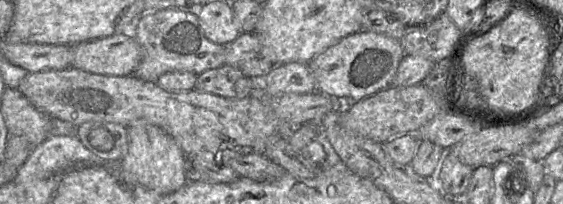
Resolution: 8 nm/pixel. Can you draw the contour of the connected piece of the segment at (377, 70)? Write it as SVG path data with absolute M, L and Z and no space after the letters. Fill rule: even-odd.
M371 31L350 34L308 63L317 84L317 91L314 92L361 100L392 86L404 56L402 45L397 39Z

